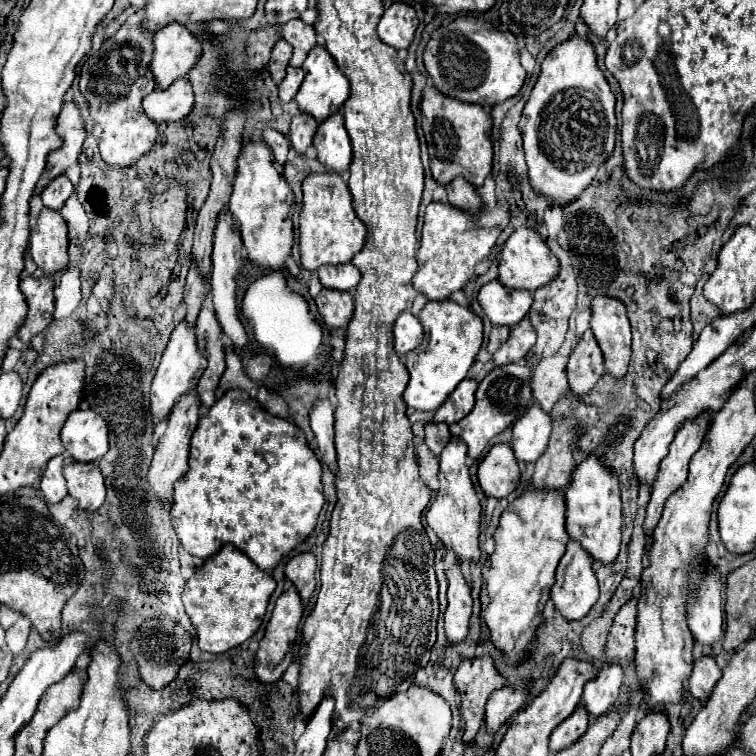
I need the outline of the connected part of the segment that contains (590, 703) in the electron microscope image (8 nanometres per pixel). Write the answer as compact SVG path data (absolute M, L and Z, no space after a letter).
M610 664L610 666L600 668L600 674L596 680L584 684L582 706L586 708L592 720L608 712L608 708L616 702L620 686L622 686L622 676L624 676L622 666Z

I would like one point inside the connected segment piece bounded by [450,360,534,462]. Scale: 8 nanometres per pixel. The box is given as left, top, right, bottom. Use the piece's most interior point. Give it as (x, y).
(502, 396)

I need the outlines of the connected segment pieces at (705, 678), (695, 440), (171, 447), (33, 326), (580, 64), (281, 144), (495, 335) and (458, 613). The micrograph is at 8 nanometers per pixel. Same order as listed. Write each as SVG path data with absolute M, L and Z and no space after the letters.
M702 656L694 660L694 668L692 674L688 678L688 690L694 698L698 700L706 700L712 692L712 688L716 686L716 682L720 680L722 672L716 666L716 660L710 656Z
M710 412L700 414L696 420L686 420L684 426L676 432L674 442L670 444L668 456L660 462L658 478L656 478L654 484L652 484L652 496L650 496L650 502L648 502L648 508L646 508L646 520L644 520L644 530L646 530L646 536L648 536L648 538L652 536L656 524L658 524L658 520L660 520L660 516L662 516L662 508L664 508L666 498L668 498L672 492L676 492L676 490L686 482L686 478L688 478L688 462L690 462L690 456L692 456L692 454L702 446L702 442L704 442L704 434L706 434L708 424L710 424L708 420L710 420Z
M192 390L172 408L172 414L168 416L168 428L162 434L162 438L158 440L158 448L154 452L154 458L152 458L152 464L148 470L148 484L154 492L154 496L164 504L172 502L174 482L180 480L184 476L184 472L188 472L188 448L190 448L190 438L198 424L198 410L200 410L200 402L196 398L196 390Z
M26 276L20 280L20 290L28 302L28 316L24 326L18 330L16 338L22 340L24 348L30 346L30 340L44 332L52 322L54 314L54 280L50 276Z
M572 36L570 40L558 44L542 62L538 82L532 88L532 94L524 106L520 132L524 138L524 154L528 164L528 180L532 190L538 196L544 196L550 204L566 206L576 200L584 188L592 182L598 168L614 150L616 140L616 116L614 116L614 94L596 66L596 54L588 40Z
M264 128L264 130L262 130L262 136L264 136L264 140L270 144L270 148L274 150L274 160L278 160L280 166L284 166L284 164L286 164L288 150L290 150L288 138L284 138L278 130L272 130L272 128Z
M494 326L492 332L490 332L490 336L488 336L488 346L486 346L486 350L488 350L490 354L494 354L494 352L508 340L508 334L510 334L510 328L508 328L508 326Z
M452 562L446 570L448 578L448 608L444 612L446 634L450 642L462 642L468 636L468 620L472 614L470 586L462 576L460 564Z

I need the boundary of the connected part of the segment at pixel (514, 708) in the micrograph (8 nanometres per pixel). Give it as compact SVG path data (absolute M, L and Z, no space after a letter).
M524 684L518 686L504 686L496 692L492 692L492 696L488 698L486 704L486 732L488 734L496 734L498 728L514 714L518 712L528 696L528 688Z

